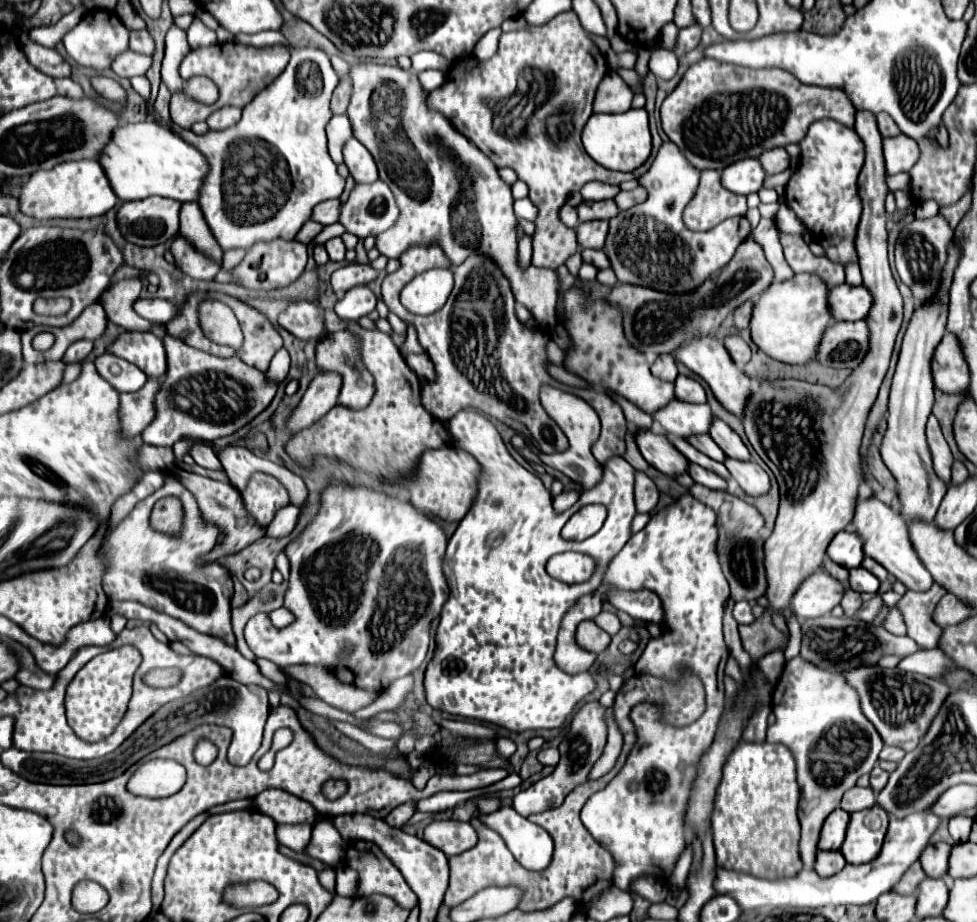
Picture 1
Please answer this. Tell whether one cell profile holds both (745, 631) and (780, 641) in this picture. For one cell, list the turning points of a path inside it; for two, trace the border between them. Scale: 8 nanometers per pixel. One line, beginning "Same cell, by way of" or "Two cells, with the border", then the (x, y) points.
Same cell, by way of (763, 628)

